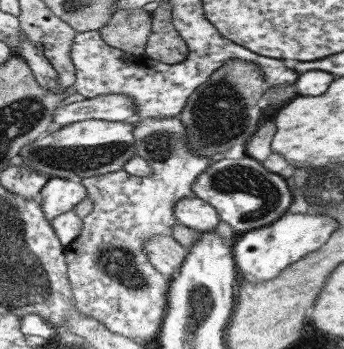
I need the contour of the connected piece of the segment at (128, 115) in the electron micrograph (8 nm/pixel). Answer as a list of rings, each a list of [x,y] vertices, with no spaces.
[[[105,94],[59,107],[53,112],[53,121],[46,134],[64,125],[83,120],[129,121],[135,119],[133,98],[125,94]]]

